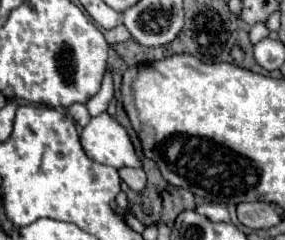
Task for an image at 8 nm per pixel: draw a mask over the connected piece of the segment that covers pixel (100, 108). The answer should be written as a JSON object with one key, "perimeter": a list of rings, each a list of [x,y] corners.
{"perimeter":[[[105,73],[101,91],[99,91],[95,97],[91,97],[89,103],[87,103],[89,113],[91,113],[93,117],[105,113],[105,111],[107,111],[107,105],[109,105],[111,99],[113,99],[113,81],[111,81],[111,73]]]}

